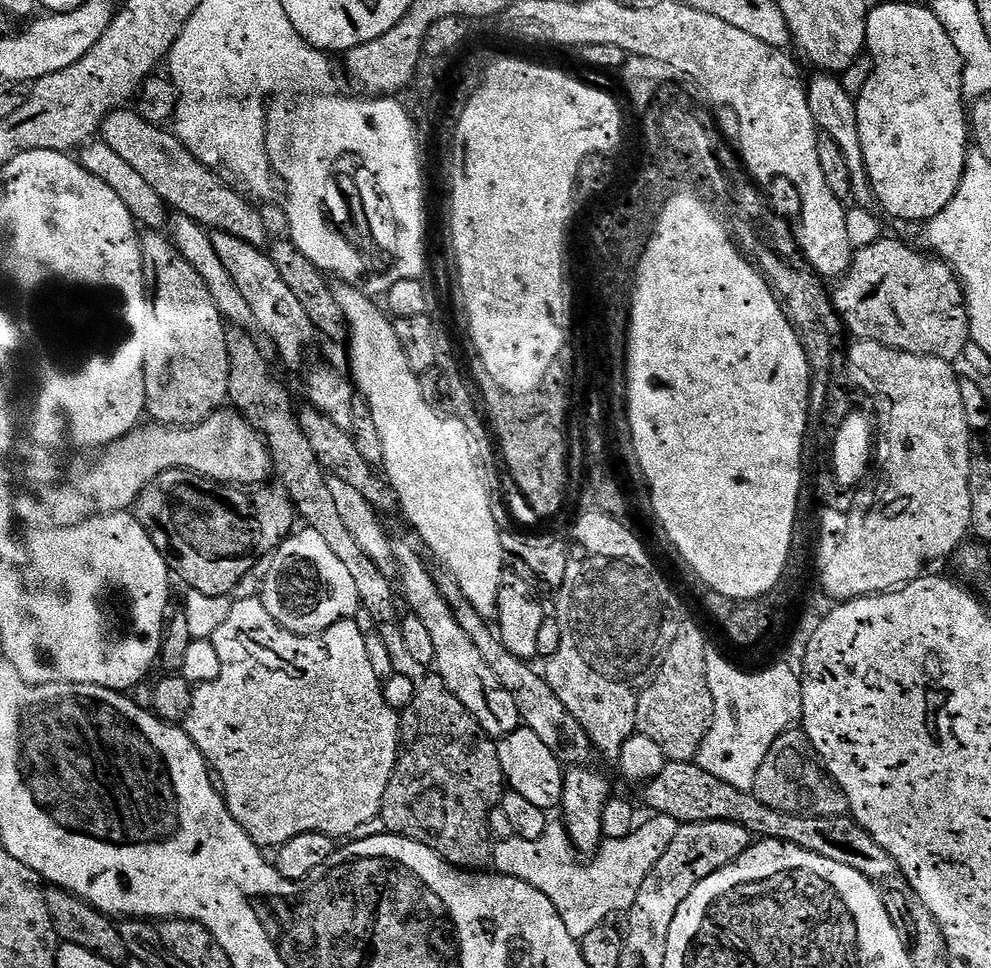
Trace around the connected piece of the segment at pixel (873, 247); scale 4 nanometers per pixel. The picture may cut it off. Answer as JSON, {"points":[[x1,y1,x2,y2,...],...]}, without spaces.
{"points":[[882,238,865,248,855,249,848,271,839,277,837,284,840,285,837,286,836,293,831,293,831,304,840,315,841,325,847,331,849,328,856,340,873,340,906,354,956,362,970,348,970,322,964,305,964,291,960,289,960,279,945,260,924,252,919,252,900,240,888,238]]}

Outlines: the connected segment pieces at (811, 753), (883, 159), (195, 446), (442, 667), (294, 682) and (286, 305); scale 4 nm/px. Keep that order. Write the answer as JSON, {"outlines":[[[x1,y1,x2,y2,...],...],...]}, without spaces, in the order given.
{"outlines":[[[800,726,787,728,778,738,774,738,774,746,766,750,766,758,762,758,762,766,758,766,751,791,758,802,766,802,766,806,786,814,818,818,849,815,846,794,821,764,810,738]],[[880,4,871,9,866,26,866,52,873,60,873,73,858,96,855,97,856,117,858,118,858,138,862,142,862,158,866,158,866,170,870,178,872,195,877,205,881,204,896,220,932,220,946,206,950,206,950,198,958,194,958,186,962,182,962,174,966,166,966,158,970,151,970,129,968,112,964,98,964,59,958,54,958,46,950,42,950,34,946,34,946,26,938,22,931,7,920,4]],[[235,410,215,412,210,418,191,428,169,428,163,424,148,422,138,426,121,440,107,445,101,452,104,453,97,458,96,465,83,473,84,481,79,481,78,484,84,499,100,514,129,511,135,505,138,494,142,494,142,490,146,490,146,486,166,470,185,468,187,472,196,472,210,480,233,486,260,486,267,481,264,480,267,476,273,475,272,459,263,438]],[[397,543,395,550,398,592,403,603,404,600,408,603,407,611,417,616,434,641,435,672,442,678,442,682,446,682,450,694,454,694,454,698,458,698,470,710,471,716,479,722,489,737,495,740,504,739,521,725,519,710,514,699,506,691,506,686,502,686,502,682,494,678,494,670,486,666,486,658,478,654,478,646,474,646,474,642,466,638,462,626,458,626,452,607,446,602,446,598,442,598,442,592,438,590,433,569,430,570,424,565,423,558,410,545]],[[259,598,237,599,226,622,218,627,217,632,211,636,211,641,214,650,218,650,220,673,218,678,214,678,214,682,201,684,193,691,190,714,182,727,208,761,222,789,222,795,228,802,230,814,234,814,238,826,242,826,242,830,246,830,246,834,250,834,252,841,259,844,261,849,275,850,281,844,290,842,290,838,298,838,298,834,321,832,333,838,348,835,351,837,356,834,351,832,358,831,372,819,375,821,379,817,382,798,396,765,396,755,400,753,400,712,386,702,384,685,379,676,374,674,369,655,366,654,366,635,358,630,354,620,342,619,317,636,299,636,278,626,278,622,274,622,274,618,266,614,266,606]],[[212,232,214,250,218,250,218,259,230,278,238,285,238,291,246,303,250,305,252,324,260,327,268,335,268,340,280,351,280,356,292,368,300,368,304,364,304,351,312,339,317,339,316,327,306,318,306,310,294,298,290,286,278,274,278,266,274,266,271,255,264,248,255,248,238,238,234,238,225,232]]]}

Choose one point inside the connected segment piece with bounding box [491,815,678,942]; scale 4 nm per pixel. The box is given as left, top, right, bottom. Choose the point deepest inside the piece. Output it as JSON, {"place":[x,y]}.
{"place":[585,895]}

